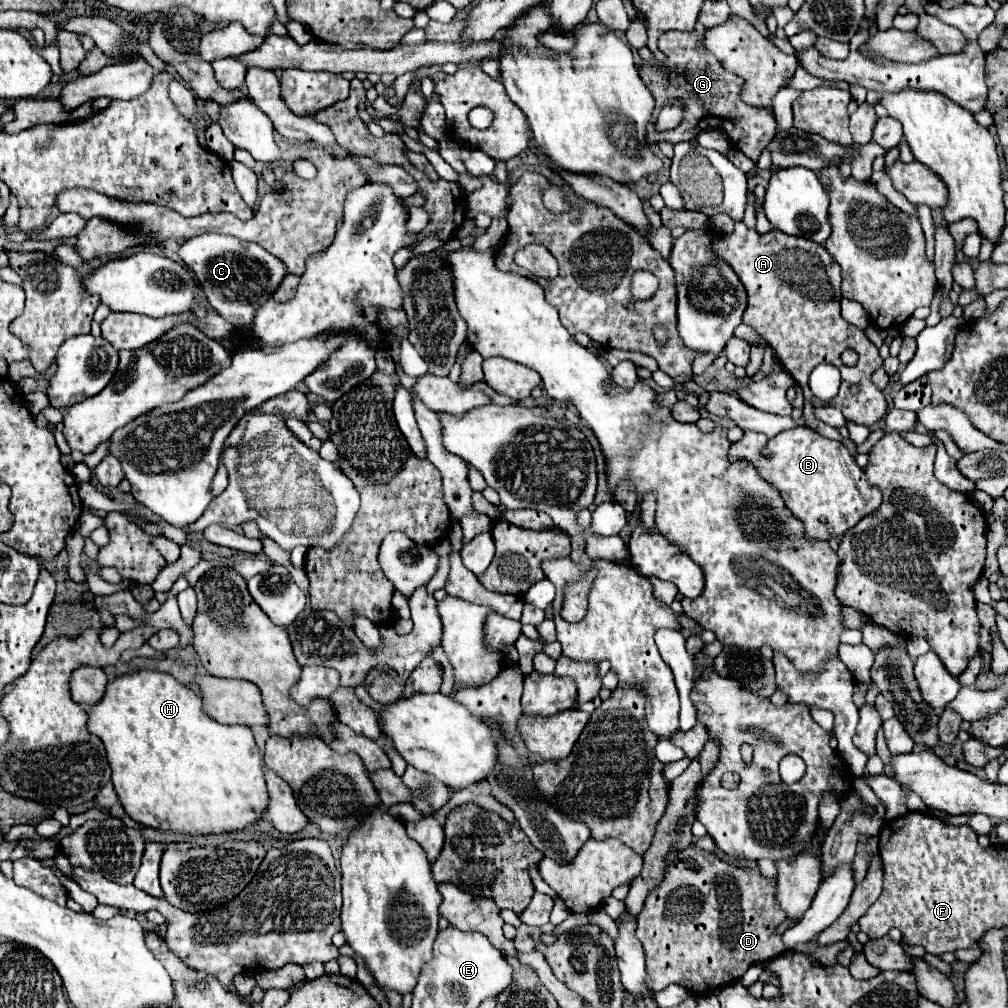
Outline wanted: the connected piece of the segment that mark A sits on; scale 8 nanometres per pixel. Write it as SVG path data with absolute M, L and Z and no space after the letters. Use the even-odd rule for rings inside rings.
M740 222L736 224L734 234L718 234L712 250L734 268L746 286L748 308L744 312L744 324L752 326L774 348L778 362L802 386L804 396L812 402L812 406L820 406L822 400L814 398L810 392L808 376L814 366L826 362L842 372L840 392L826 404L838 408L846 420L864 426L872 426L886 416L888 404L884 394L870 380L874 370L882 366L882 358L866 334L842 318L840 266L822 244L806 238L794 238L784 232L776 232L774 228L760 236L756 230L750 230ZM844 350L854 350L858 354L856 366L846 366L840 360ZM850 386L858 386L858 394L852 394Z

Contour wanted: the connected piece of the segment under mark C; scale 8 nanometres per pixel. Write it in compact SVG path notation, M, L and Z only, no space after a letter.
M202 234L186 240L178 256L194 272L208 304L224 316L232 326L246 330L254 312L266 302L286 276L286 266L254 242L242 242L226 234Z

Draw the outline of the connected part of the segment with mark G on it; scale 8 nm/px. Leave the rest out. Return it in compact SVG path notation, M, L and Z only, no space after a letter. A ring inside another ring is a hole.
M696 30L694 32L666 32L658 40L658 48L666 54L666 64L660 64L656 60L640 62L640 66L638 66L640 78L648 86L648 90L652 92L652 96L656 100L652 118L646 128L646 142L656 144L656 142L668 140L672 144L678 144L678 142L694 140L706 128L718 128L718 130L726 132L730 144L736 150L744 152L750 160L756 162L760 158L762 150L766 148L766 144L776 134L776 120L770 112L744 104L740 100L740 90L742 90L744 80L740 76L734 76L732 72L726 72L722 68L722 64L714 58L714 54L710 54L708 50L696 52L698 44L704 46L704 40L696 34ZM670 98L672 100L680 98L686 102L686 118L676 130L656 132L654 118L662 110L662 104L670 102Z

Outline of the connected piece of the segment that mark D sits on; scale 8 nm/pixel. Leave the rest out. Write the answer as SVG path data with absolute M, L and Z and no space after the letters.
M688 846L666 866L662 884L650 892L638 916L636 936L646 952L646 986L658 992L670 984L680 984L694 994L706 994L732 984L740 980L752 964L768 962L786 950L782 948L780 934L776 934L776 928L784 920L786 912L782 912L776 902L776 880L766 878L760 870L730 866L716 854Z

